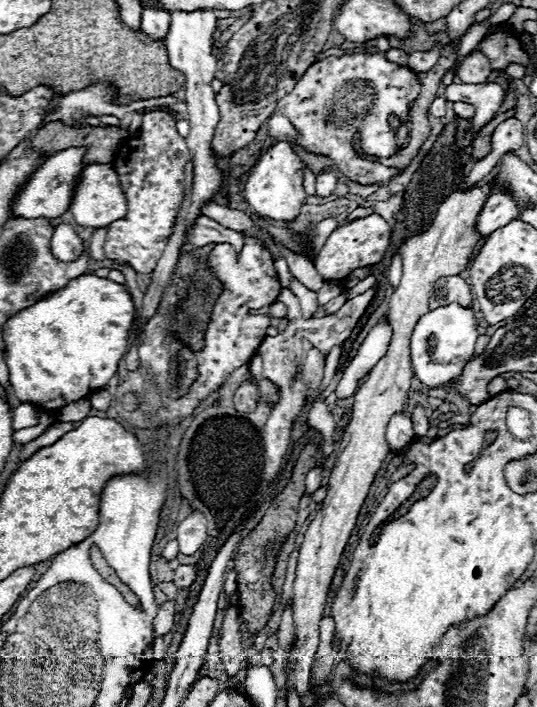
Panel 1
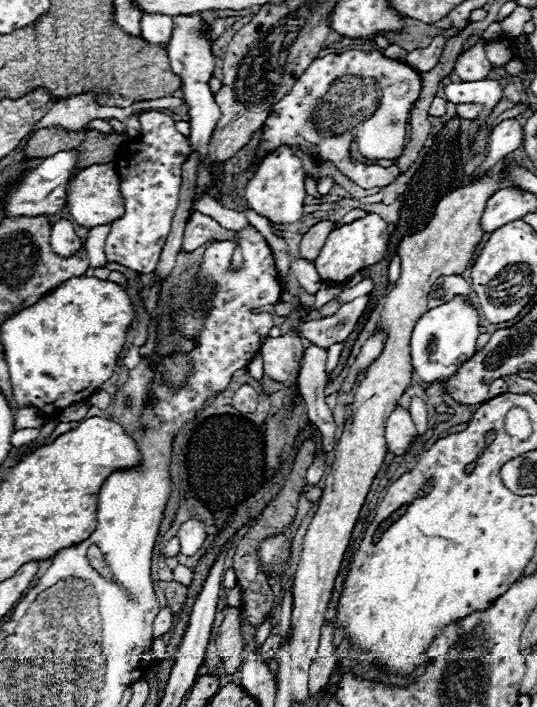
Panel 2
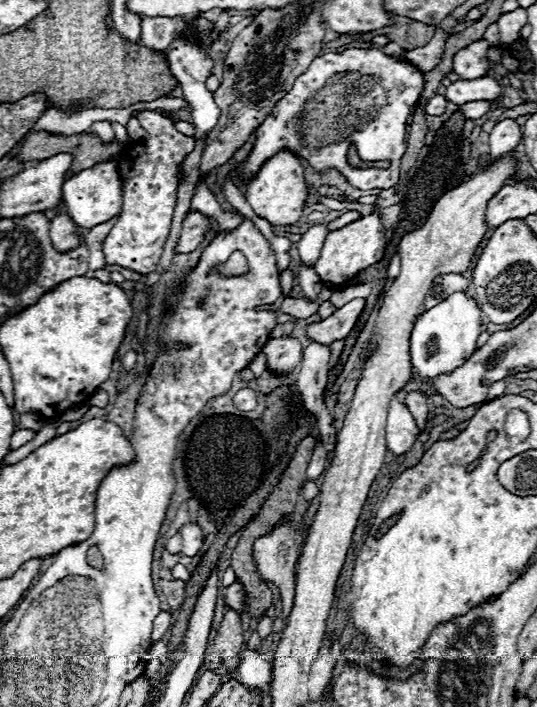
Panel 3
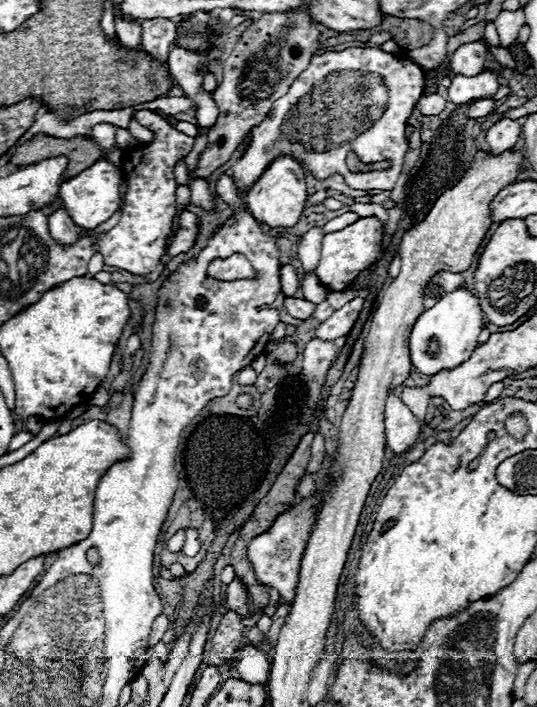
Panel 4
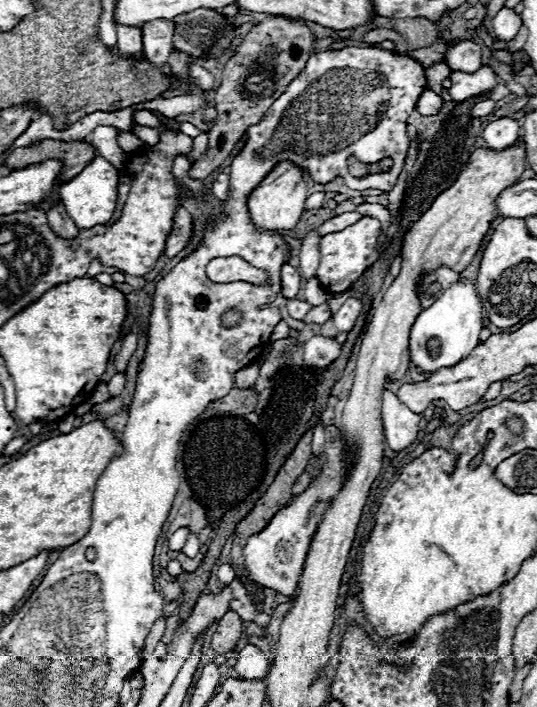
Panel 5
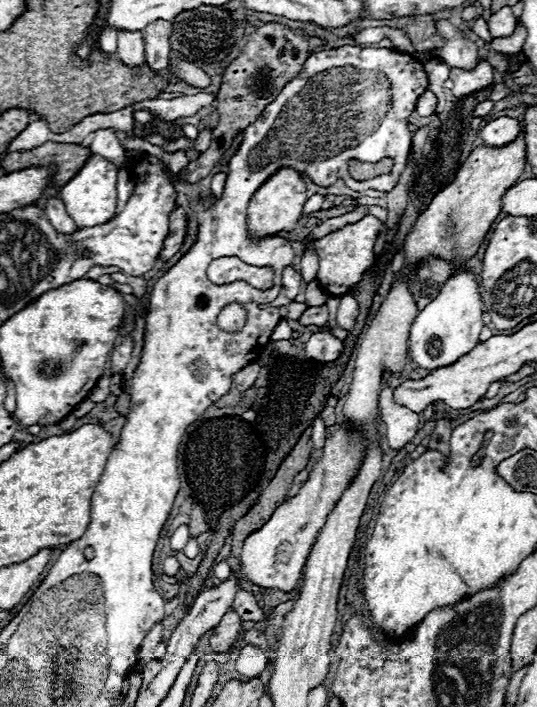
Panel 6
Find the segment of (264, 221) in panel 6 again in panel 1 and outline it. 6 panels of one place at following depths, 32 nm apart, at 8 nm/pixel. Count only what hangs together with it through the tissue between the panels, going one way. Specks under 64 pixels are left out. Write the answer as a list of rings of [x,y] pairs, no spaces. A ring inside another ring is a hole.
[[[276,142],[274,146],[268,146],[258,154],[258,158],[252,164],[250,178],[244,188],[244,196],[248,204],[260,216],[272,220],[284,220],[284,222],[294,220],[300,214],[300,208],[306,200],[306,192],[302,186],[302,170],[304,164],[288,142]]]

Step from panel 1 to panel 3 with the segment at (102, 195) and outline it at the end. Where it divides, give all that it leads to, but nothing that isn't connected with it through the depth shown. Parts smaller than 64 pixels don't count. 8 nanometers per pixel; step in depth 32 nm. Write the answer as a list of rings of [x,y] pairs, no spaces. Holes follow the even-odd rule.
[[[100,162],[94,164],[72,178],[66,180],[64,184],[64,206],[70,214],[70,218],[82,226],[82,228],[94,228],[102,222],[108,222],[114,216],[120,216],[122,212],[122,180],[118,174],[118,168],[114,162]]]

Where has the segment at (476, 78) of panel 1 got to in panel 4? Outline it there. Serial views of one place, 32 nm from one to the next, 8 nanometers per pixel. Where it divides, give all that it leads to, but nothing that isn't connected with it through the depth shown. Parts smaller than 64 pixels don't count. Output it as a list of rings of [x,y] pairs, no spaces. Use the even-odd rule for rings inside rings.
[[[480,42],[480,44],[464,44],[460,46],[450,60],[452,72],[454,74],[462,74],[462,76],[476,76],[486,68],[486,52],[488,52],[488,44]]]

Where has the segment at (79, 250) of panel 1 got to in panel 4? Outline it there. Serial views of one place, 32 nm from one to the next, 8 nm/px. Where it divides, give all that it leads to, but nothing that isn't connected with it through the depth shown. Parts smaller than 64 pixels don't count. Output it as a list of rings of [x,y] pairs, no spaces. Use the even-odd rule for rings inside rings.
[[[64,208],[56,210],[50,218],[48,218],[48,224],[50,224],[50,234],[56,242],[60,242],[62,246],[72,246],[74,242],[78,242],[80,238],[80,228],[72,222],[72,218],[66,214]]]

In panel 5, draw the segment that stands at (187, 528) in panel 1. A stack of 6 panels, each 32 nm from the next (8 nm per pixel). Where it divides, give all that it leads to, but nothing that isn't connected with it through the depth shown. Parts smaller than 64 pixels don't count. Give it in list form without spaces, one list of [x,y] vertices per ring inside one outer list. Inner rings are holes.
[[[188,532],[188,540],[186,540],[186,544],[184,544],[182,552],[184,552],[188,558],[194,558],[194,556],[198,554],[198,550],[200,550],[200,540],[198,540],[198,534]]]

